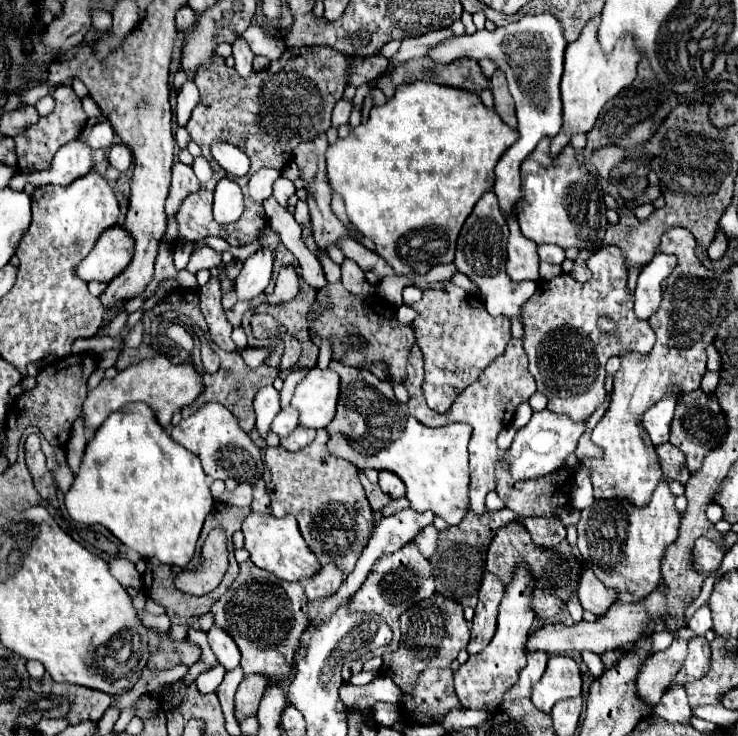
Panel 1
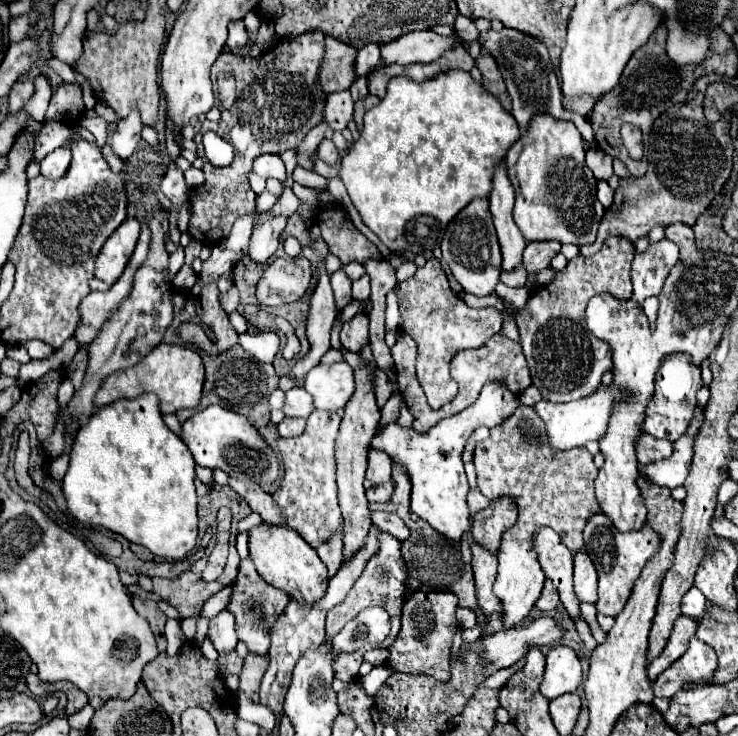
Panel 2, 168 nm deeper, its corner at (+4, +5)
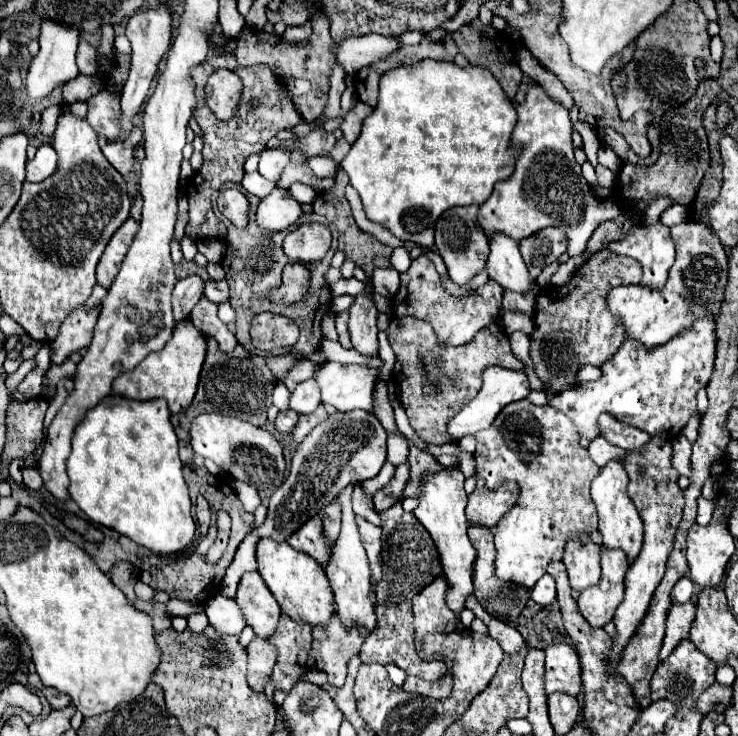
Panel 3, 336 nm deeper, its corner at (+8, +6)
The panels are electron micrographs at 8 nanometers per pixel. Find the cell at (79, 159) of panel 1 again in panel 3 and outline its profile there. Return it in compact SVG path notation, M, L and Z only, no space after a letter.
M40 145L34 159L30 159L26 163L26 181L30 183L40 183L44 181L46 177L50 177L56 169L56 151L52 149L52 145Z

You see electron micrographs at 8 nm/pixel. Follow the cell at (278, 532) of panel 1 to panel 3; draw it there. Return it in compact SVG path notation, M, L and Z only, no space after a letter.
M262 539L258 543L258 573L266 581L268 589L276 597L282 613L286 613L292 621L300 625L328 625L332 619L336 607L332 589L328 585L328 579L324 577L324 569L316 561L312 561L310 555L300 553L292 549L288 543L276 543L272 539Z

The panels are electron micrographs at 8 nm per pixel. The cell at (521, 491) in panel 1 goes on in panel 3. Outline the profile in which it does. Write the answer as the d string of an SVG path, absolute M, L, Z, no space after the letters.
M528 399L514 401L506 405L494 423L476 433L476 475L486 477L488 489L498 487L504 481L516 481L520 487L520 497L516 505L498 521L494 531L494 543L496 543L496 575L502 581L514 581L528 589L534 587L534 583L546 573L546 565L550 561L562 559L564 545L568 535L572 533L592 533L598 527L598 515L594 501L590 497L590 483L600 473L600 467L590 459L588 449L580 447L578 443L580 435L576 433L576 425L572 425L572 419L568 419L564 413L552 409L552 407L538 407L532 405Z

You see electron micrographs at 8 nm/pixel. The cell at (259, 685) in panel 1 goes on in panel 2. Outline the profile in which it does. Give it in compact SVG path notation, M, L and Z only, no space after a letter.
M248 654L244 660L244 668L240 672L240 692L244 692L252 702L258 700L258 686L268 668L268 658Z

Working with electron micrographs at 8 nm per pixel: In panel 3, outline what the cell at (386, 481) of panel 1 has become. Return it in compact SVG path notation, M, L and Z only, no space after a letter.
M346 411L346 413L334 413L326 417L312 433L296 447L292 457L292 469L286 481L280 485L280 489L274 491L268 505L268 515L264 523L240 543L232 565L226 571L222 593L228 597L236 595L236 587L240 577L246 571L254 569L256 563L256 545L262 537L274 539L278 543L286 541L308 517L318 515L320 507L330 505L342 489L346 489L352 483L360 483L366 479L372 479L378 475L386 461L386 431L380 425L380 421L372 413L364 411Z

